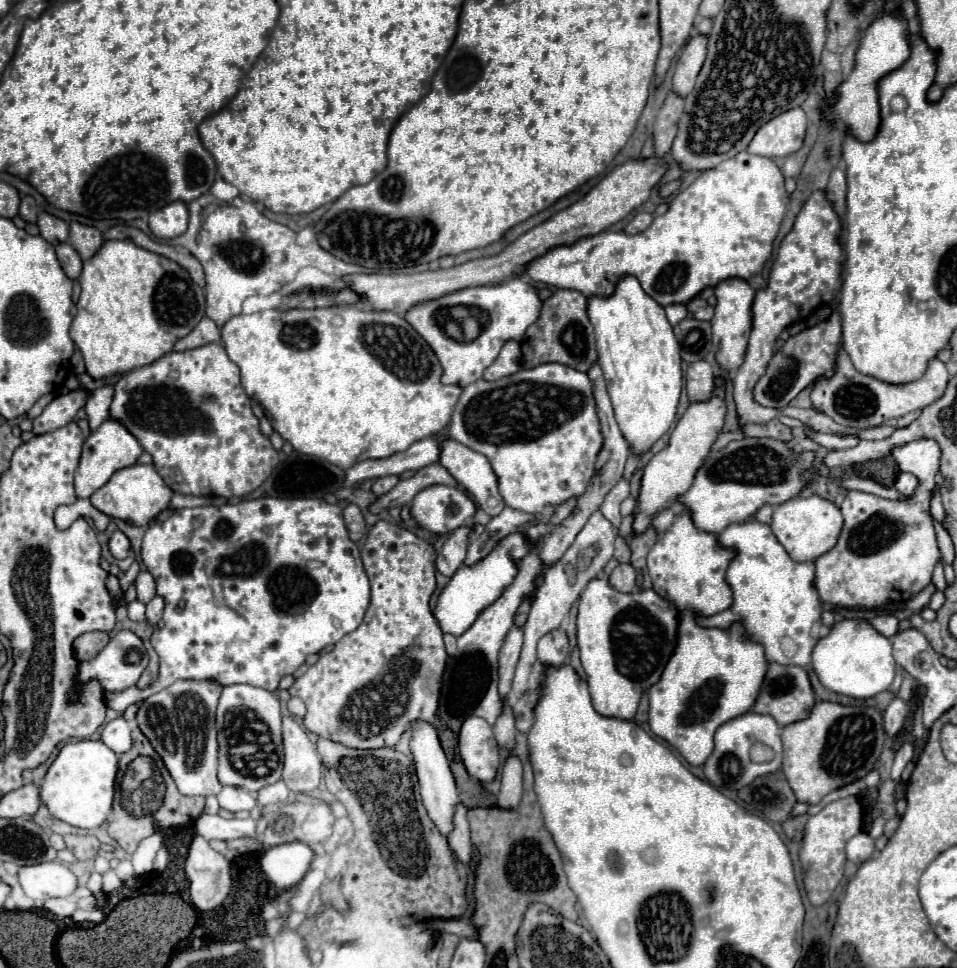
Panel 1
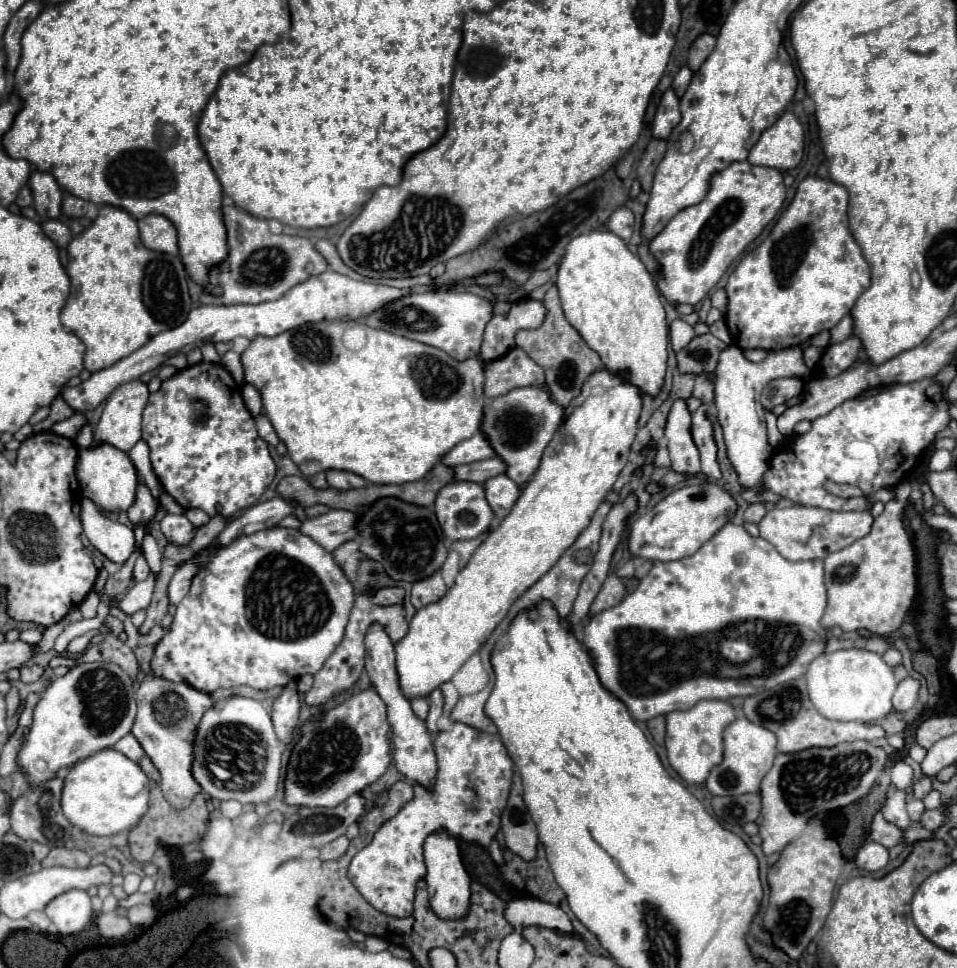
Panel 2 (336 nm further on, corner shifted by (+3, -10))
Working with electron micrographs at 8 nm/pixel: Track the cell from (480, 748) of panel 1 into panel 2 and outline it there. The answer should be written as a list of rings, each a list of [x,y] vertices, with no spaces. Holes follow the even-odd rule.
[[[455,722],[451,730],[441,732],[435,738],[433,746],[439,762],[433,794],[413,784],[415,798],[407,802],[395,818],[381,826],[373,842],[365,846],[351,860],[349,866],[349,878],[355,884],[355,888],[365,896],[365,900],[379,912],[397,918],[409,916],[413,912],[415,882],[425,876],[425,838],[431,832],[445,828],[449,834],[461,836],[467,842],[489,844],[489,840],[493,840],[495,832],[499,830],[499,814],[507,804],[511,788],[513,760],[509,758],[509,752],[505,750],[505,744],[497,734],[487,734],[467,724]],[[475,800],[481,802],[477,804],[477,808],[483,812],[475,810]],[[487,834],[493,834],[493,838],[489,838]]]

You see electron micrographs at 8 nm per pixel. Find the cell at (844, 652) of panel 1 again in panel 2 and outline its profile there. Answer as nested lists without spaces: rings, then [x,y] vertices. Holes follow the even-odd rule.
[[[837,650],[831,654],[817,656],[805,674],[809,698],[815,708],[831,720],[855,720],[855,722],[871,722],[885,718],[893,706],[891,696],[897,688],[897,680],[893,676],[893,668],[885,664],[885,660],[869,650]]]

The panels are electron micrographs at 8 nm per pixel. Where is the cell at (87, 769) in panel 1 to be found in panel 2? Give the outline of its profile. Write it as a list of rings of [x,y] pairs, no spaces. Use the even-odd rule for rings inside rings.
[[[105,748],[73,764],[63,782],[61,810],[65,818],[91,836],[113,836],[133,828],[147,812],[149,780],[137,762],[113,748]]]

